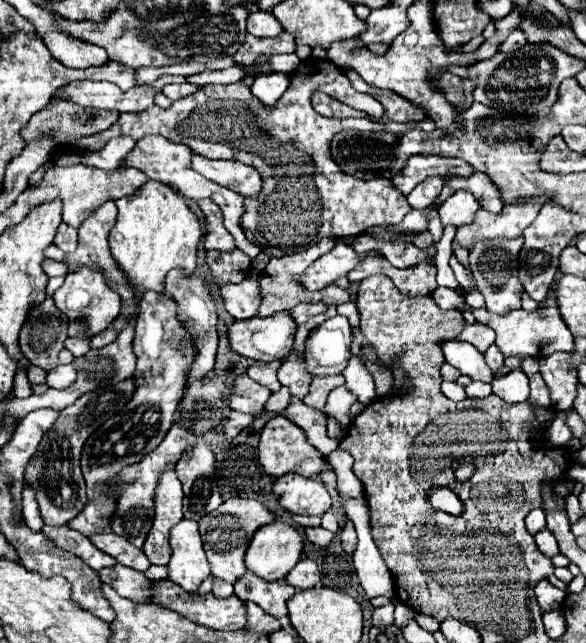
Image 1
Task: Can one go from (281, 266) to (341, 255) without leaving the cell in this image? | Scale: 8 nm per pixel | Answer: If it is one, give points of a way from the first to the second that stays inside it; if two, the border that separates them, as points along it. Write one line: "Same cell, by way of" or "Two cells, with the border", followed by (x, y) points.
Two cells, with the border (308, 290), (298, 278), (306, 272), (314, 260), (319, 259), (325, 253), (330, 253), (331, 249), (335, 248), (337, 240)

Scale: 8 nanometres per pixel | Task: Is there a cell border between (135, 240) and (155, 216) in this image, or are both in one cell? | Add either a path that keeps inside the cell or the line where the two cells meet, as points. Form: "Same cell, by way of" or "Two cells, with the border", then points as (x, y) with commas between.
Same cell, by way of (130, 238)

